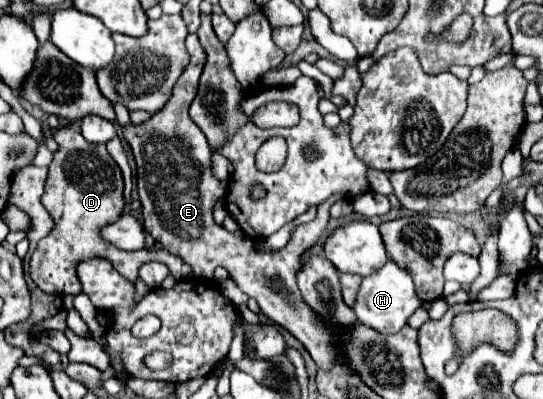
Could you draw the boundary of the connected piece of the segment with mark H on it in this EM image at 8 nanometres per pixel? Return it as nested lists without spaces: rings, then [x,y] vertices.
[[[386,263],[376,273],[362,279],[360,289],[356,293],[356,301],[352,305],[352,311],[356,317],[366,323],[368,327],[374,327],[378,333],[398,333],[406,323],[408,317],[422,305],[422,301],[414,293],[412,279],[406,271],[402,271],[396,263]]]

